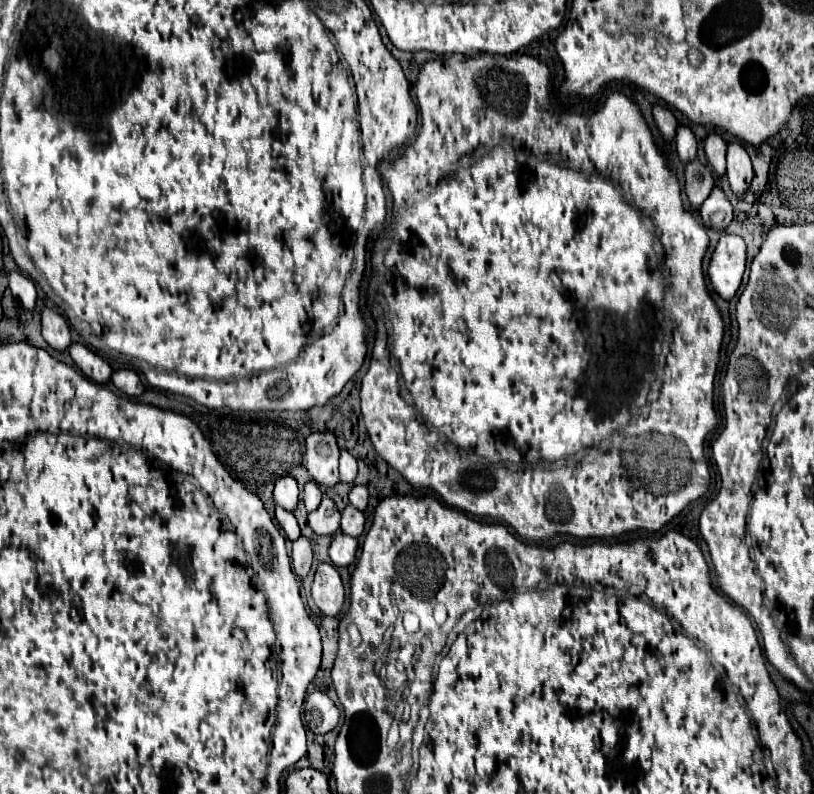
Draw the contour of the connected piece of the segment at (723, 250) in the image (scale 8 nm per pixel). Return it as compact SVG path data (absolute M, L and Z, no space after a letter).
M721 234L719 244L711 256L709 280L723 300L731 300L741 286L747 266L747 246L741 236Z

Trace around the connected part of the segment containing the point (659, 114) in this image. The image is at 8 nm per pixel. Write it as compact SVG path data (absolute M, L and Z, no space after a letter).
M657 104L657 106L653 106L653 118L655 118L657 128L659 128L659 132L663 134L663 138L665 138L667 142L673 142L675 130L677 130L677 118L673 116L673 112L671 112L669 108Z

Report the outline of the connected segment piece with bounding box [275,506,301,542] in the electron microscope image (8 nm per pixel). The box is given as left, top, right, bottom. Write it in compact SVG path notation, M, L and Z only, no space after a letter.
M275 506L275 520L277 520L279 526L285 530L285 534L287 534L287 538L289 538L291 542L297 540L297 538L301 536L301 532L299 532L299 524L297 524L293 512L283 510L281 506Z

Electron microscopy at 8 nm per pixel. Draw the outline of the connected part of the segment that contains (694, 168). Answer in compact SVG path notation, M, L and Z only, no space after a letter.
M697 158L685 166L685 194L693 208L699 208L715 186L713 172Z

